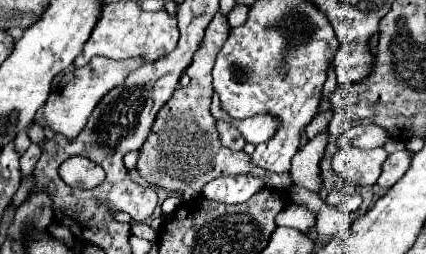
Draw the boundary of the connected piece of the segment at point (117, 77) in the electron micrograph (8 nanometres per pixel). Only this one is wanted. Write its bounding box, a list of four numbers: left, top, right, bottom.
[42,56,144,140]

